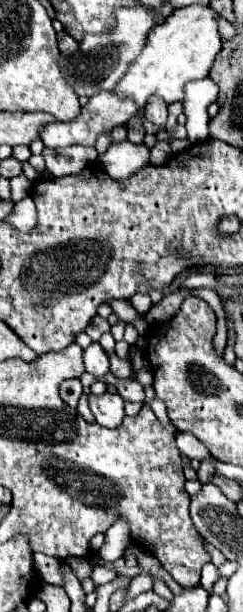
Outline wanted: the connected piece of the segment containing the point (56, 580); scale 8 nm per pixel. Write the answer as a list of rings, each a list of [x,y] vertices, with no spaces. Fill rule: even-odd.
[[[34,554],[34,560],[36,560],[36,570],[38,574],[42,576],[44,582],[48,584],[56,584],[56,586],[62,586],[62,574],[60,574],[60,560],[54,560],[46,554]]]

